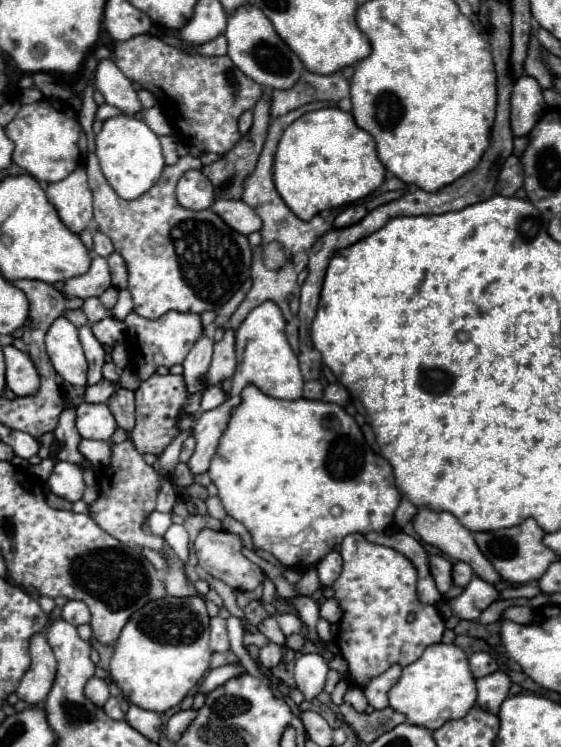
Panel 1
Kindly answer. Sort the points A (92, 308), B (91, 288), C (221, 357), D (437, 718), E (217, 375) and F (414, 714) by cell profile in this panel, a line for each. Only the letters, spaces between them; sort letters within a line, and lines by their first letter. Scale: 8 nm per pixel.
A
B
C E
D F

